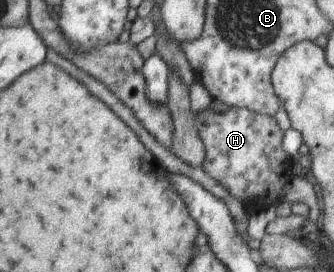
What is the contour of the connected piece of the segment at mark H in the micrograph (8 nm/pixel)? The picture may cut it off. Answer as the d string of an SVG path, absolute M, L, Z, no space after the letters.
M213 99L208 109L201 111L196 116L195 126L199 130L201 140L206 148L206 156L203 170L205 174L215 179L248 210L262 210L268 206L279 204L279 198L283 201L285 186L295 176L291 169L291 158L285 150L283 141L283 127L279 121L268 114L261 114L245 107L229 107L226 111L215 112Z

